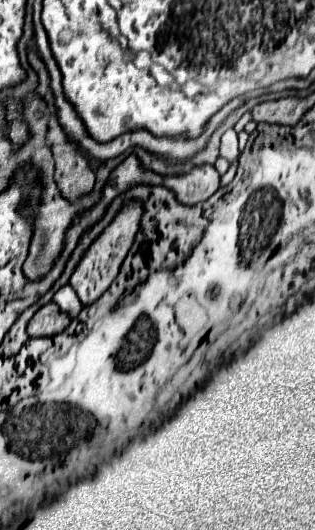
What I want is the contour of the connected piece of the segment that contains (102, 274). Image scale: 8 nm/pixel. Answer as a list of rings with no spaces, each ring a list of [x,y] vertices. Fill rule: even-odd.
[[[141,200],[125,202],[123,208],[117,212],[117,216],[111,220],[111,224],[97,236],[97,240],[93,240],[93,244],[81,256],[81,262],[73,270],[73,274],[69,278],[69,284],[77,292],[77,296],[81,298],[81,302],[85,306],[93,304],[109,288],[109,284],[115,280],[115,276],[119,272],[119,266],[125,260],[125,256],[127,256],[127,252],[133,244],[133,238],[137,234],[137,228],[139,228],[139,222],[141,222],[141,212],[145,212],[141,208]]]

